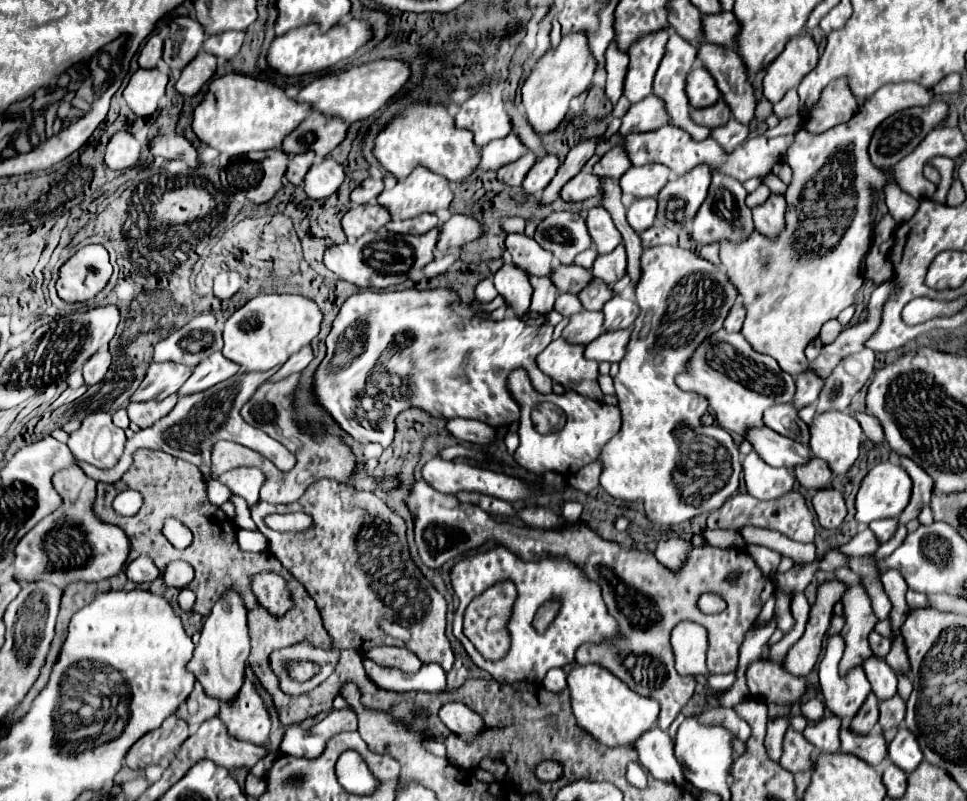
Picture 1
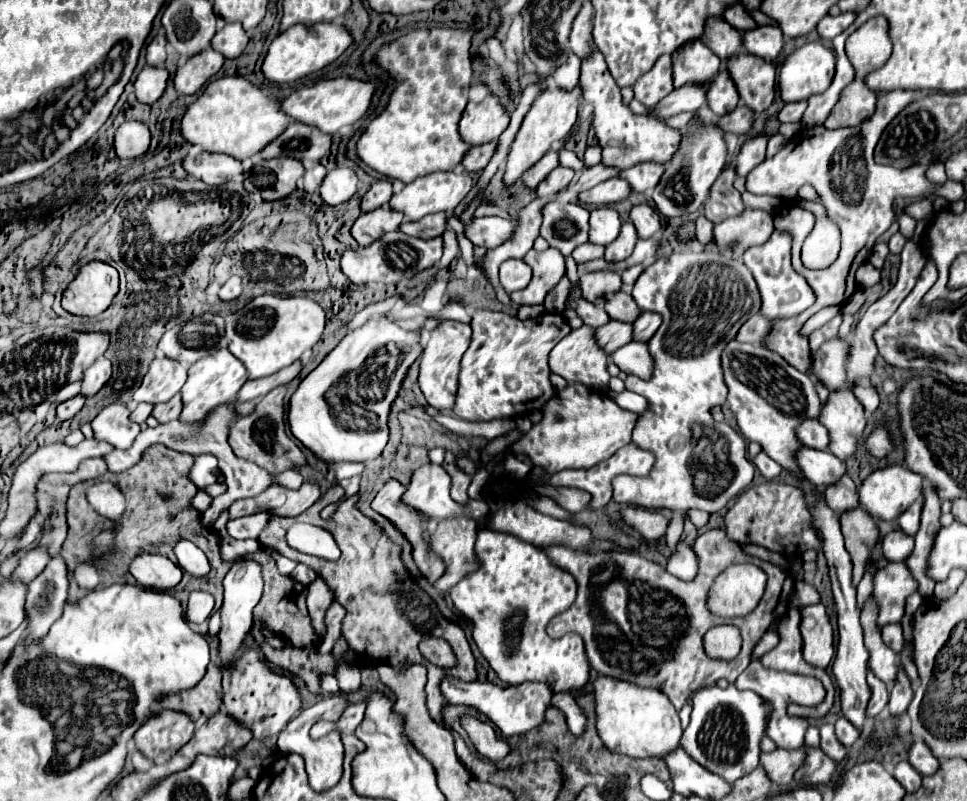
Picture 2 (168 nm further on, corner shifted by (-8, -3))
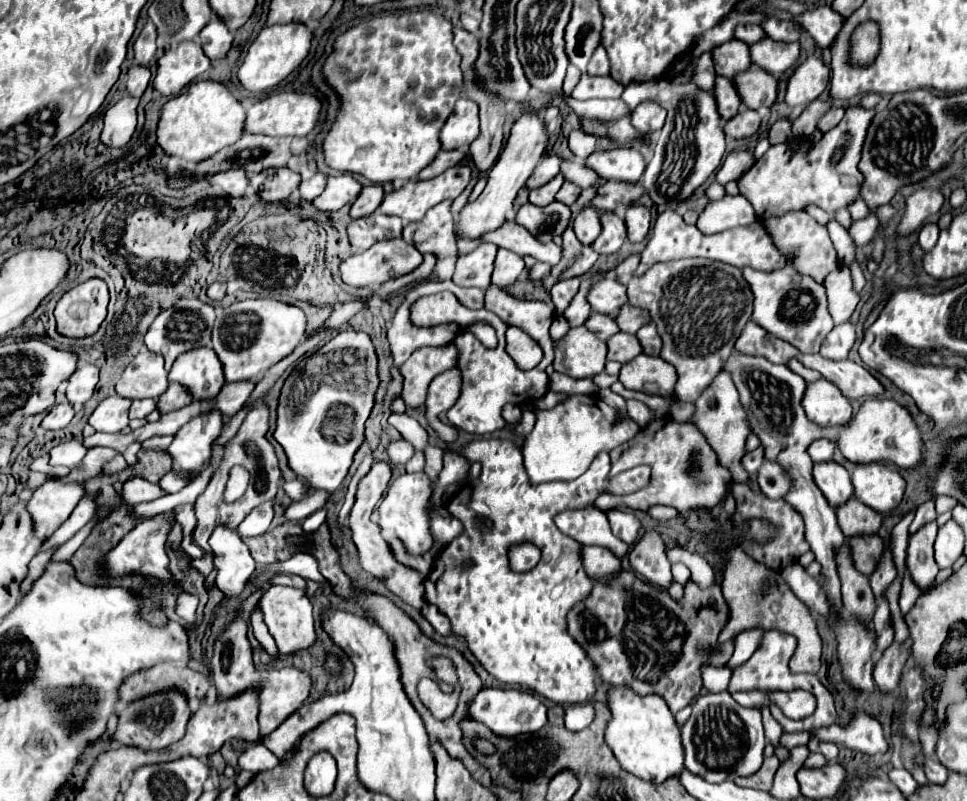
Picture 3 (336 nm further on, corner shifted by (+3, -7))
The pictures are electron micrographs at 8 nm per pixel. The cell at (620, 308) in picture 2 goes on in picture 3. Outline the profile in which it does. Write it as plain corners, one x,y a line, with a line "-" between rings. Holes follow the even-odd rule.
625,304
617,316
615,316
617,324
619,324
619,330
627,332
627,334
635,334
641,326
649,324
651,322
651,316
643,310
643,308
635,308
635,306
629,306

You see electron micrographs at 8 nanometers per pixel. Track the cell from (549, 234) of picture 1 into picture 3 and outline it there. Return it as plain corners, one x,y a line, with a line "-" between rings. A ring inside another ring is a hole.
527,202
517,210
515,216
515,222
525,226
543,244
561,238
569,226
569,220
571,220
571,210
561,202
551,202
549,206
543,208

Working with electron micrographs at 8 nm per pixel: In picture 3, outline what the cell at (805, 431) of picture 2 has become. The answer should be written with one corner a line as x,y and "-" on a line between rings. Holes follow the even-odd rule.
819,438
819,440
815,440
815,442
809,444
807,452
809,452
809,456
811,456
813,462
827,462
833,456
833,448
835,448
835,444
831,440

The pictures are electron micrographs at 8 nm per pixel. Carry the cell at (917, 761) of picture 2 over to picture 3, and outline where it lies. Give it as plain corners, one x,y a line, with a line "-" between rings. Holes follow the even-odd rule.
935,758
925,760
923,770
925,770
925,776
931,784
943,784
947,780
947,774
949,774
949,770
943,764
939,764
939,760
935,760

